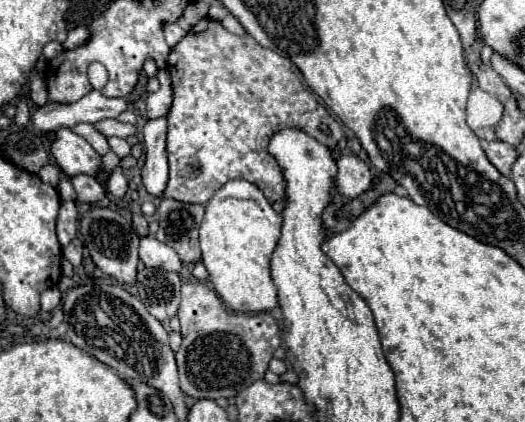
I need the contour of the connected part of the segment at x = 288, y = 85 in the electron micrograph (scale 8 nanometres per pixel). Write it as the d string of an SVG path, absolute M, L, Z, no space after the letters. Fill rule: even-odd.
M209 16L197 22L187 32L187 36L171 50L167 62L167 72L173 80L173 104L167 114L169 182L163 190L163 198L187 204L207 204L211 196L229 180L243 178L247 182L253 182L265 194L275 212L285 210L285 176L277 160L267 152L271 136L285 128L297 128L327 146L333 156L337 152L337 142L345 136L341 122L331 118L331 114L317 102L317 96L311 90L303 88L299 76L291 70L291 66L293 64L289 58L283 58L275 50L259 46L249 34L235 36L227 32L219 20ZM323 122L331 128L329 136L319 130L319 124Z

